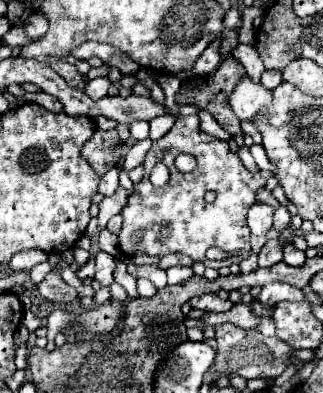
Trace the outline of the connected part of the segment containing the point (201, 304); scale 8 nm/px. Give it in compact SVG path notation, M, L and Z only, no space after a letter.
M200 295L190 299L192 309L202 309L208 313L218 313L218 311L228 311L232 309L232 301L224 301L218 295Z

